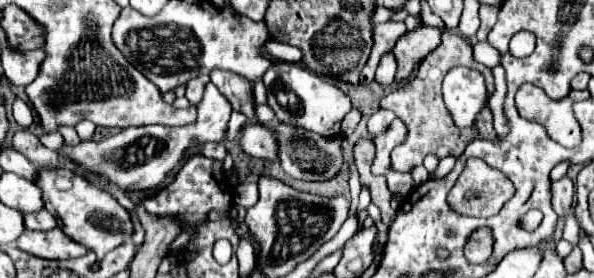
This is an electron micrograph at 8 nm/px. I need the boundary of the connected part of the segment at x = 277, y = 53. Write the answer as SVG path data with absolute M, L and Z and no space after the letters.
M266 41L266 51L284 63L302 63L302 51L298 47L286 45L286 43L278 43L278 41Z

